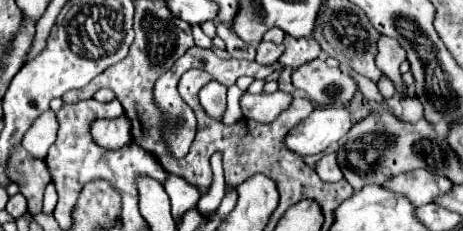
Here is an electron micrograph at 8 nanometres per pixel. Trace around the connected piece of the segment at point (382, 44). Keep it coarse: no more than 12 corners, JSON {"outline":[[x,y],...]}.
{"outline":[[382,35],[376,65],[388,75],[396,94],[406,98],[398,67],[406,61],[402,45]]}

